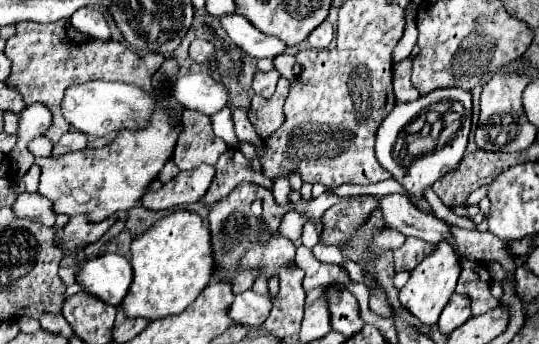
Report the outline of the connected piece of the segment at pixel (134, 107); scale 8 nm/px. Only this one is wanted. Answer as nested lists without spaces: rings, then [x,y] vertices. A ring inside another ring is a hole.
[[[85,82],[81,86],[73,86],[65,92],[61,102],[61,112],[65,120],[83,134],[91,136],[107,136],[117,130],[143,130],[147,128],[155,110],[155,100],[149,92],[123,82]]]

